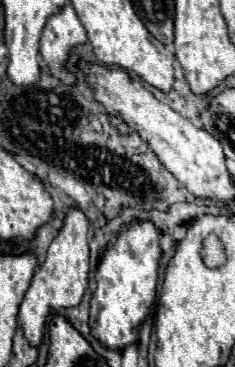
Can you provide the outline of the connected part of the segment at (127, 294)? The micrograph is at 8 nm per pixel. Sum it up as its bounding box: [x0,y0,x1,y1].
[90,223,160,351]

